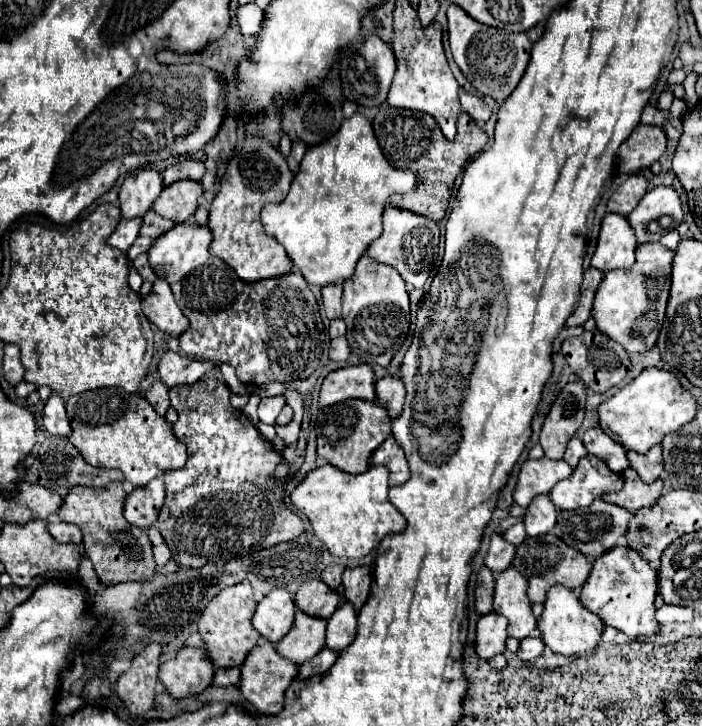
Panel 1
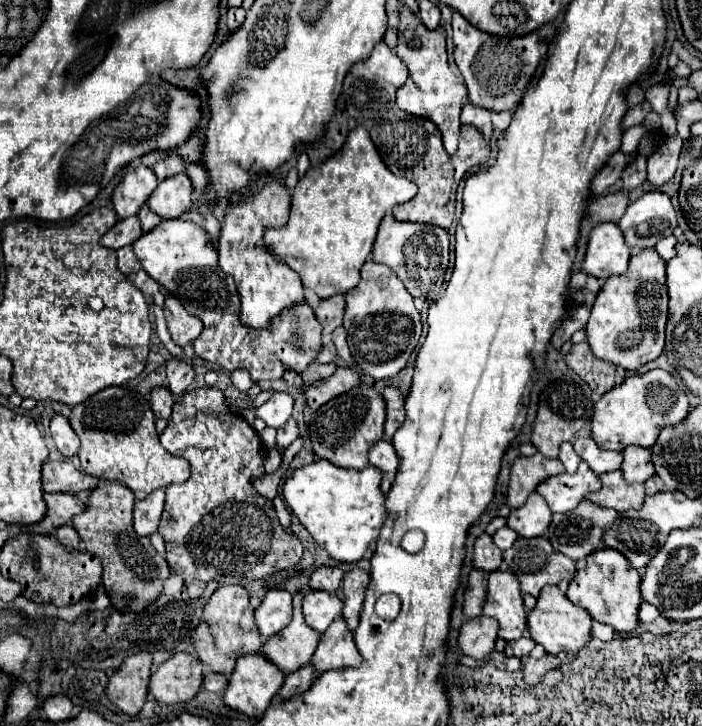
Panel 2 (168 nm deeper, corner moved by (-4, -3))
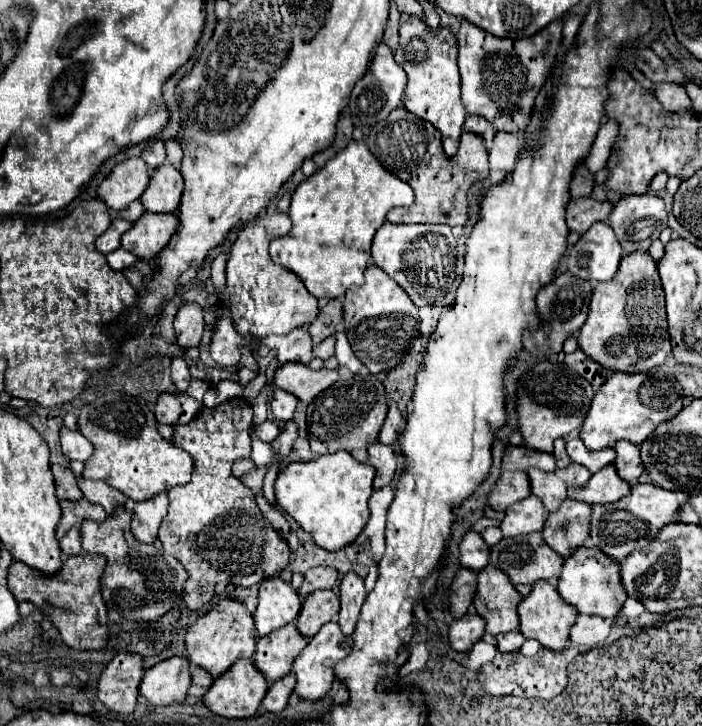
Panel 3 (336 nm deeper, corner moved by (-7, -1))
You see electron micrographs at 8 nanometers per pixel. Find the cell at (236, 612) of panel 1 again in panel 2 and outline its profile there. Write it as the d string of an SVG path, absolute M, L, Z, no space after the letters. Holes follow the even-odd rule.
M224 585L214 591L208 599L200 623L192 635L192 645L198 653L198 659L214 673L226 677L232 675L236 657L244 653L258 653L262 647L262 637L254 623L254 609L248 603L248 593L240 585Z

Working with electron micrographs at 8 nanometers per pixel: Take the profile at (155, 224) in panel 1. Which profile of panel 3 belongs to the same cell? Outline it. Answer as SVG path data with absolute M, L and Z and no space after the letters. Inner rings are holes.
M135 201L135 203L131 203L125 211L119 211L119 217L121 219L127 219L127 221L137 221L141 215L145 213L145 207L143 207L143 203L141 201Z

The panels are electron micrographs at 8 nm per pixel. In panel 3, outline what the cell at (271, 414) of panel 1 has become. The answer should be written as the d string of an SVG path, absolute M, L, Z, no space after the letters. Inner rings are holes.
M275 389L273 393L273 399L269 401L269 409L273 413L273 417L281 423L293 419L293 413L295 413L295 405L297 405L297 397L283 391L283 389Z

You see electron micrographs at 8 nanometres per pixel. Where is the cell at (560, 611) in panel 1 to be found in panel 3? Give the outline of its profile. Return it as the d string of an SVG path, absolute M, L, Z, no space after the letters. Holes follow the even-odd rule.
M539 581L533 585L531 593L521 601L519 605L519 619L521 619L521 633L527 639L537 639L543 647L547 649L555 649L561 651L563 645L569 641L571 637L571 627L575 625L575 615L579 615L575 611L575 607L571 607L569 603L563 603L559 591L549 583L549 581Z

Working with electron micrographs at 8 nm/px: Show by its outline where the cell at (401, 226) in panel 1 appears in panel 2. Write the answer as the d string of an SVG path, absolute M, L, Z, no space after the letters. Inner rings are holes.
M384 215L374 249L372 249L374 261L388 265L396 277L406 285L408 293L412 297L422 299L440 299L446 291L446 285L450 281L450 267L448 267L448 233L442 227L426 225L426 223L402 223L394 221L392 215Z

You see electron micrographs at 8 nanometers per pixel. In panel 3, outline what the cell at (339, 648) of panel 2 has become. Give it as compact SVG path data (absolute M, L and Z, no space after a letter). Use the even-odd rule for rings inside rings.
M337 621L325 623L319 629L319 633L315 637L311 637L309 645L303 649L303 653L293 663L293 673L297 677L295 693L299 697L303 697L303 699L319 699L319 697L323 697L331 689L331 685L335 681L335 677L333 677L335 663L345 659L351 653L351 649L353 649L353 639L341 633L339 623Z

